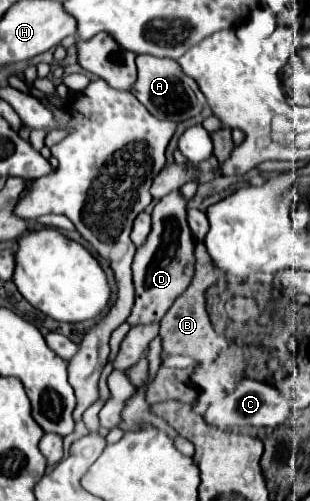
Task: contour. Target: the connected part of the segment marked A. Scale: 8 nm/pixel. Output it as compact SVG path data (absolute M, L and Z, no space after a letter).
M138 55L136 57L136 67L138 67L138 77L136 83L132 85L132 95L158 119L168 119L168 121L186 121L194 115L198 115L204 109L204 95L200 93L196 81L192 81L180 65L172 59L160 59L160 57L150 57L150 55Z

